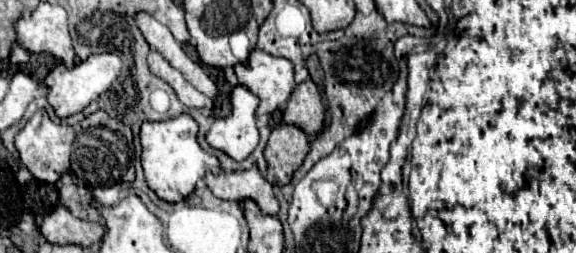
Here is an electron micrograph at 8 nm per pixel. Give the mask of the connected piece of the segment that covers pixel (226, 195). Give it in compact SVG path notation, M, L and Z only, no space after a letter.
M257 168L243 172L221 172L219 176L205 174L209 190L221 200L253 200L263 214L275 216L279 212L279 202L273 192L273 186L259 174Z

